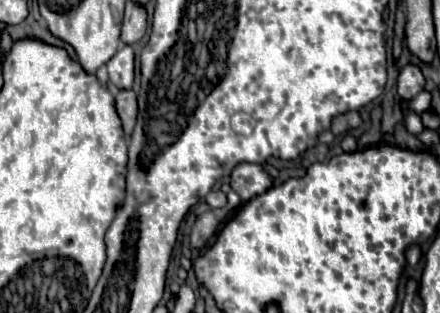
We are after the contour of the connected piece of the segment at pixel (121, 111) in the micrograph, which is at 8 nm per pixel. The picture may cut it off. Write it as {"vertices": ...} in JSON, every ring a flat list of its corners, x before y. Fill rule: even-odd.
{"vertices":[[119,90,115,96,115,108,117,114,123,122,123,130,125,136,131,136,133,126,135,126,135,118,137,118,137,98,133,90]]}

